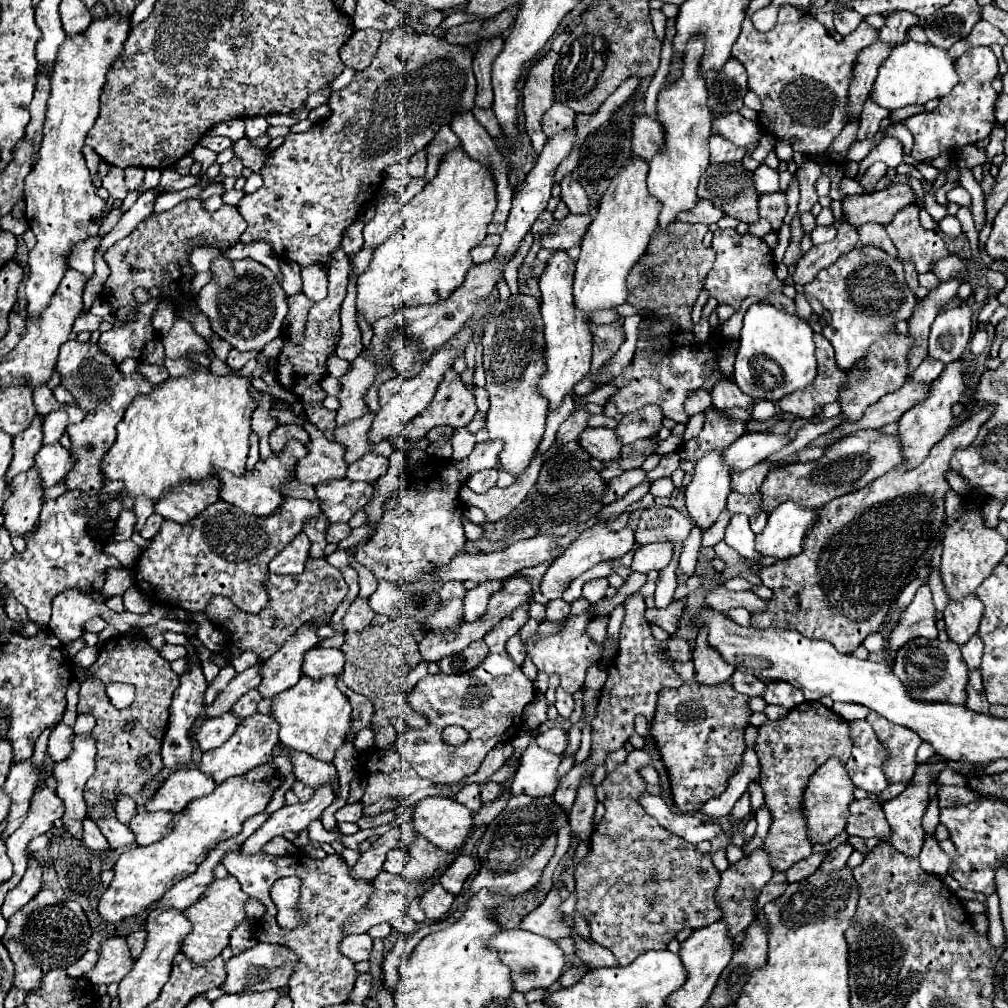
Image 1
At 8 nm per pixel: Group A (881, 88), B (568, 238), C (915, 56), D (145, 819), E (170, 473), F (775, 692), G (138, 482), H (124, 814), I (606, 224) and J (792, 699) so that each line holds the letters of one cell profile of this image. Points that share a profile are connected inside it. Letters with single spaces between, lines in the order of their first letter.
A C
B
D
E G
F J
H
I

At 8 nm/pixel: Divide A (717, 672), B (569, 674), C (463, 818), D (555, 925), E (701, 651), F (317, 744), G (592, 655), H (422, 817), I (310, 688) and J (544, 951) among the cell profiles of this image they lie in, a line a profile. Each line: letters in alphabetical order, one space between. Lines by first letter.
A E
B G
C H
D
F I
J

